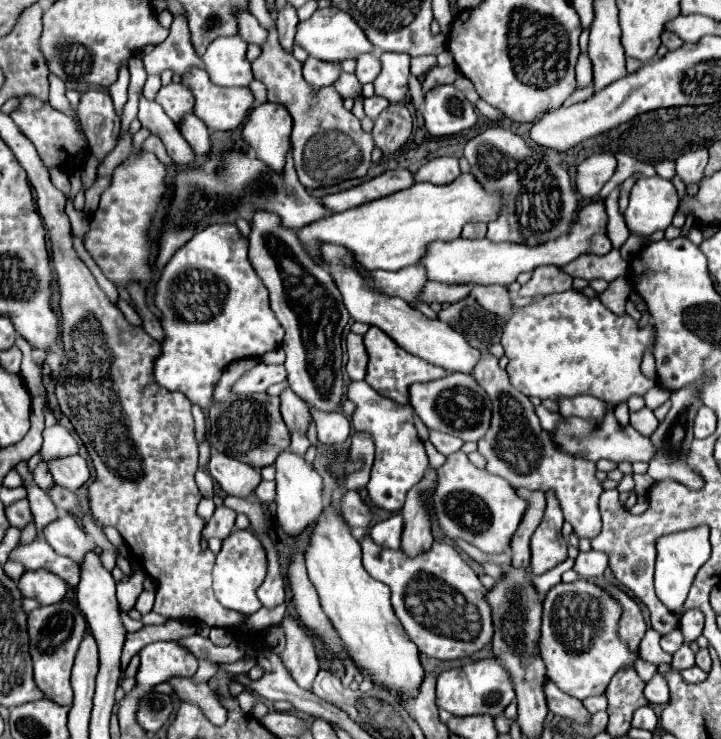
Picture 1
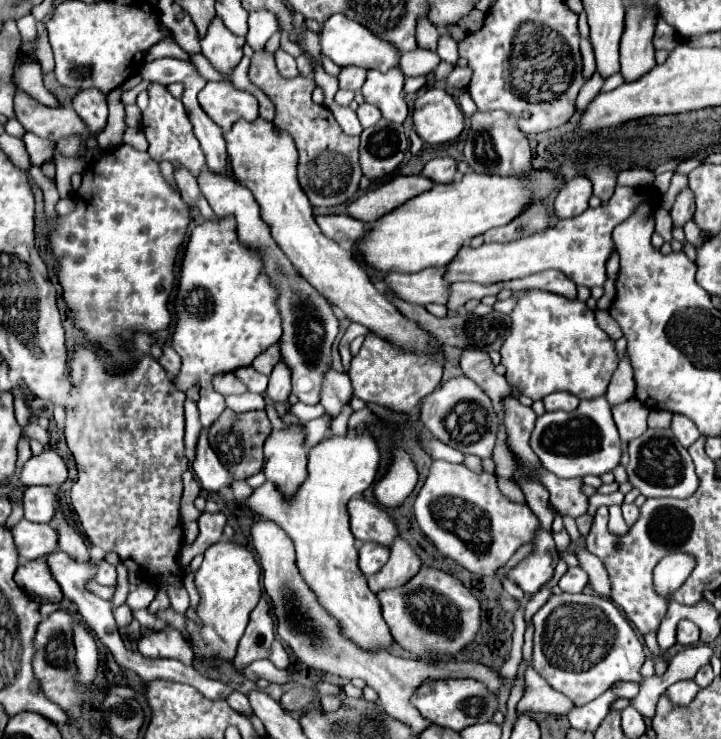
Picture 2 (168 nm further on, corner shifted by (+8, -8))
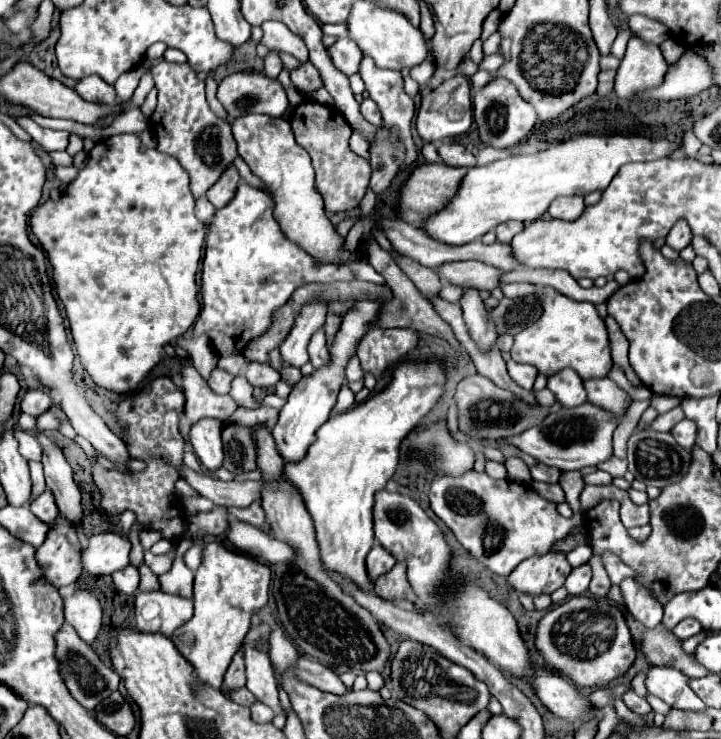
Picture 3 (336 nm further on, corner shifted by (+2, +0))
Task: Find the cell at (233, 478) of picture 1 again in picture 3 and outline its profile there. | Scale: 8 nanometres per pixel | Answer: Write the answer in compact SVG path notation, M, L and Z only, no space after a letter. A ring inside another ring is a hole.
M212 418L198 420L190 430L190 442L194 446L194 452L202 462L202 466L210 472L216 472L224 460L220 432L222 432L222 422Z

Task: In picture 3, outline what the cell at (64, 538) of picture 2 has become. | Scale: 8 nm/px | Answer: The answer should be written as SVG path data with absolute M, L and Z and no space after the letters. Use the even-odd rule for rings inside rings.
M36 434L40 444L44 444L44 476L46 476L46 486L56 498L56 506L66 522L72 526L80 526L84 520L84 510L80 504L80 490L76 482L72 480L72 468L66 462L62 450L46 438L46 434Z

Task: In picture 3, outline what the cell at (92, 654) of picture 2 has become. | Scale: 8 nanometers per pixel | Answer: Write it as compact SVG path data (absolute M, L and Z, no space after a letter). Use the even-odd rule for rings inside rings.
M76 590L72 596L64 598L64 616L66 622L74 626L78 636L92 646L100 632L102 620L102 608L94 594L86 590Z

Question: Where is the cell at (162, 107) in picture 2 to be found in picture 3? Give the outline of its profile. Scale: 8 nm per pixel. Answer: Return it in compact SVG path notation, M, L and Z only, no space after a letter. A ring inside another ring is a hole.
M158 62L152 68L152 78L158 90L158 106L148 124L156 136L156 148L174 156L190 174L190 190L194 198L204 196L218 180L218 174L222 174L222 168L232 164L236 158L236 142L232 138L230 124L222 122L210 110L204 96L204 82L196 78L196 72L188 64Z

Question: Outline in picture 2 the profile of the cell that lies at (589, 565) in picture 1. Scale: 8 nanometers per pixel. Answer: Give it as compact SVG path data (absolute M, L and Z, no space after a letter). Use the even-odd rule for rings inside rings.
M568 568L568 572L558 582L560 590L568 592L568 594L582 592L586 584L588 584L588 574L582 568Z

